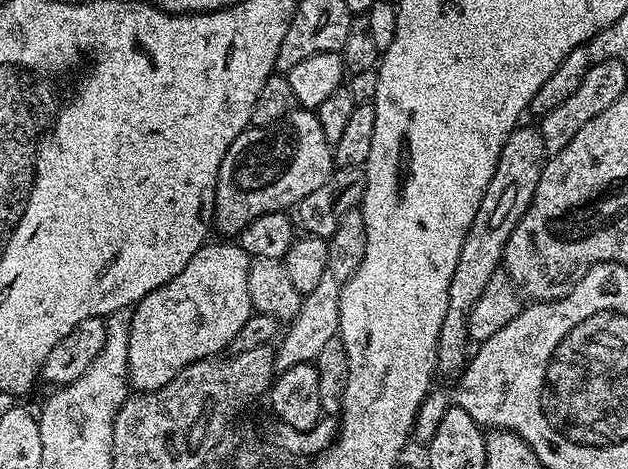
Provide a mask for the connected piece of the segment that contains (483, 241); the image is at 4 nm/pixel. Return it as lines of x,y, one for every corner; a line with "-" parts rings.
525,125
515,127
500,153
496,173
492,181
488,181
488,189
480,201
480,209
476,209
476,217
460,249
460,261
456,261
456,273
452,273
452,285
448,285
448,313
444,313
444,325
440,325
438,338
439,376
457,376
468,362
466,343
468,344
470,334
466,313
480,298
480,293
484,293
484,285
488,285
490,278
503,266
502,254
508,245
508,237
512,237
512,229
516,229
520,217
524,217
536,193
542,164
547,155
541,130
537,126
525,127

